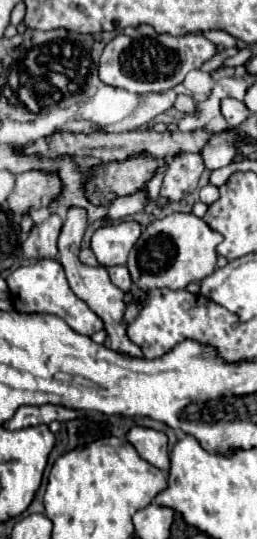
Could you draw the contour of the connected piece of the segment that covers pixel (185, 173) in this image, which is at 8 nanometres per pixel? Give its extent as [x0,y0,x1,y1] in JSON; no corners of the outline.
[159,154,205,202]

